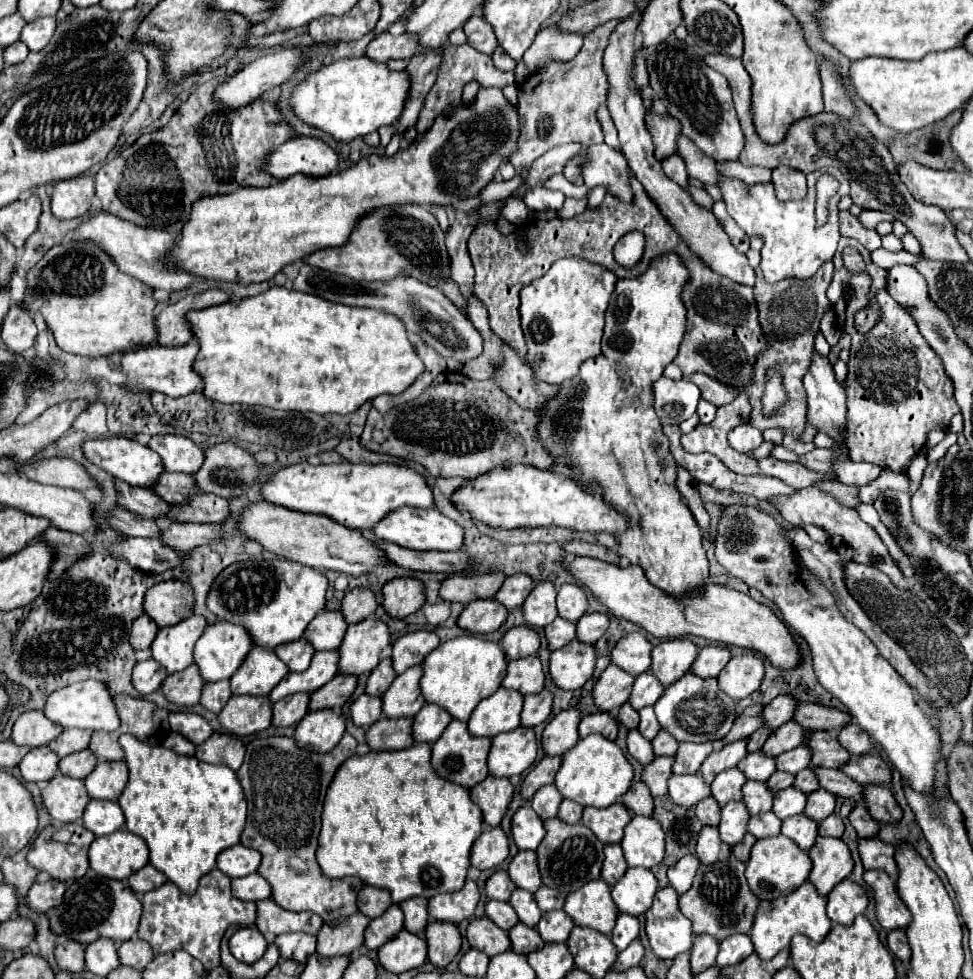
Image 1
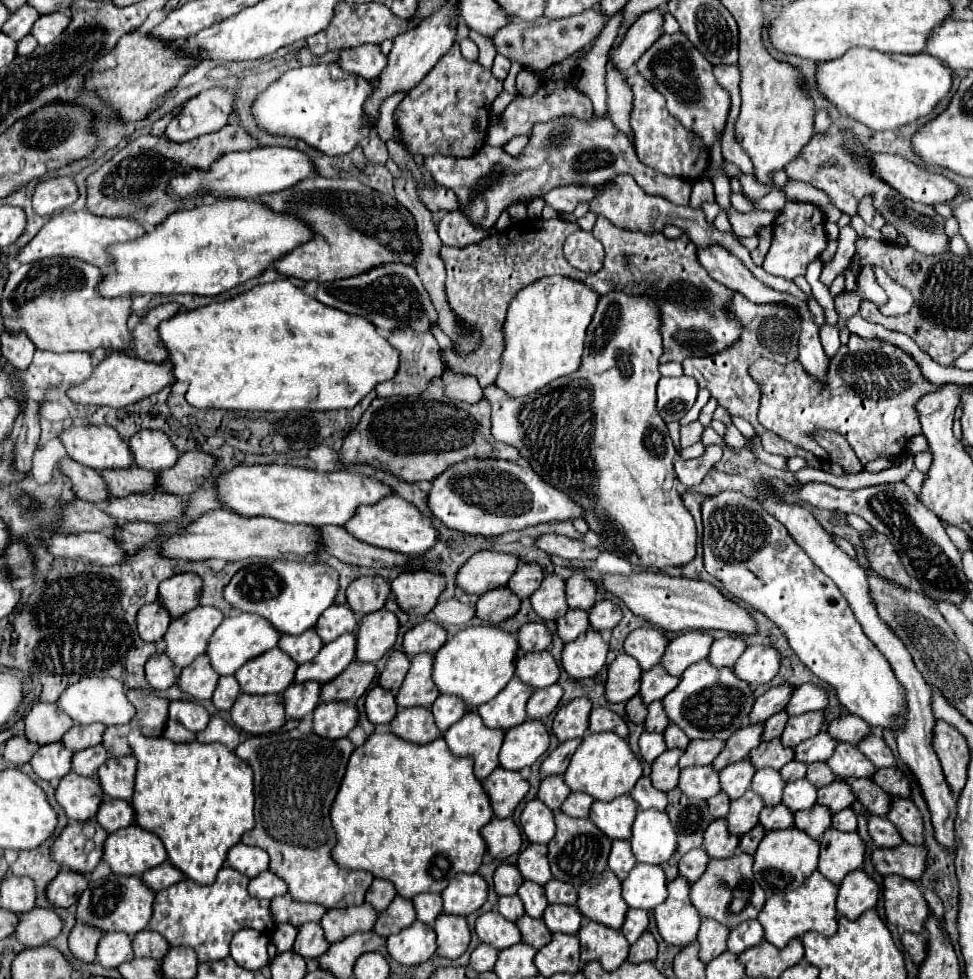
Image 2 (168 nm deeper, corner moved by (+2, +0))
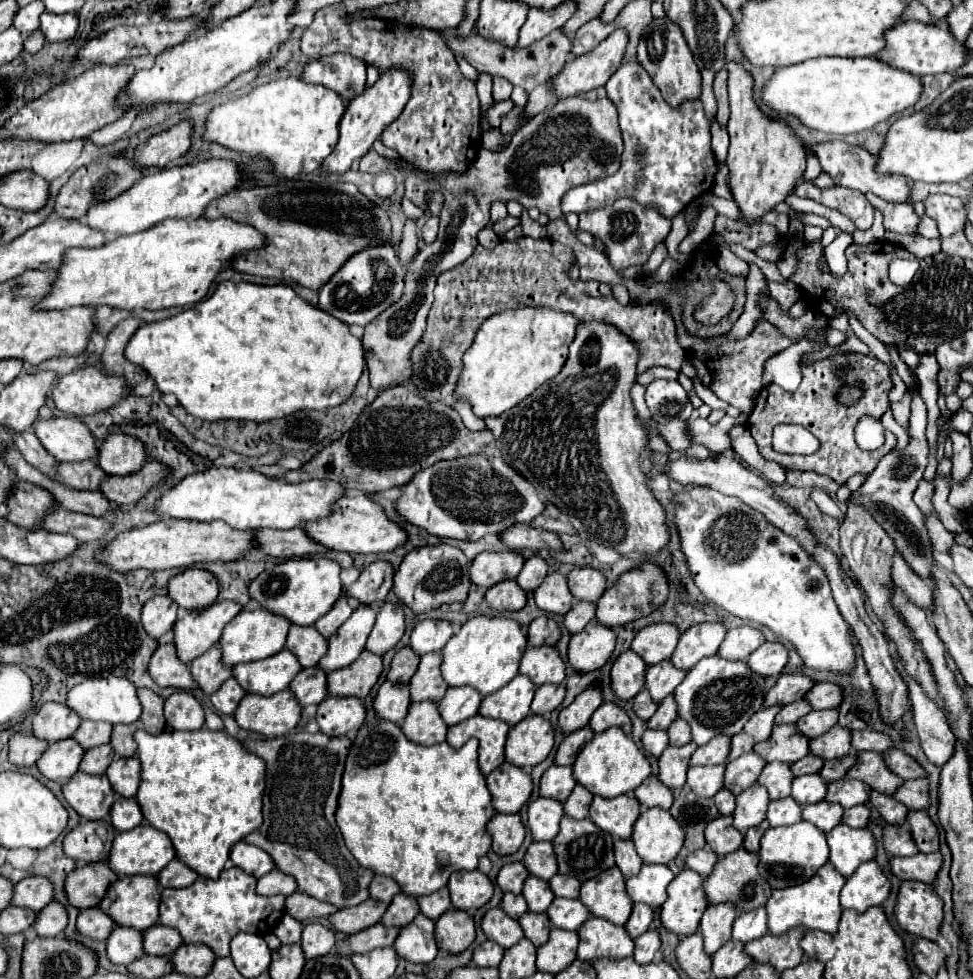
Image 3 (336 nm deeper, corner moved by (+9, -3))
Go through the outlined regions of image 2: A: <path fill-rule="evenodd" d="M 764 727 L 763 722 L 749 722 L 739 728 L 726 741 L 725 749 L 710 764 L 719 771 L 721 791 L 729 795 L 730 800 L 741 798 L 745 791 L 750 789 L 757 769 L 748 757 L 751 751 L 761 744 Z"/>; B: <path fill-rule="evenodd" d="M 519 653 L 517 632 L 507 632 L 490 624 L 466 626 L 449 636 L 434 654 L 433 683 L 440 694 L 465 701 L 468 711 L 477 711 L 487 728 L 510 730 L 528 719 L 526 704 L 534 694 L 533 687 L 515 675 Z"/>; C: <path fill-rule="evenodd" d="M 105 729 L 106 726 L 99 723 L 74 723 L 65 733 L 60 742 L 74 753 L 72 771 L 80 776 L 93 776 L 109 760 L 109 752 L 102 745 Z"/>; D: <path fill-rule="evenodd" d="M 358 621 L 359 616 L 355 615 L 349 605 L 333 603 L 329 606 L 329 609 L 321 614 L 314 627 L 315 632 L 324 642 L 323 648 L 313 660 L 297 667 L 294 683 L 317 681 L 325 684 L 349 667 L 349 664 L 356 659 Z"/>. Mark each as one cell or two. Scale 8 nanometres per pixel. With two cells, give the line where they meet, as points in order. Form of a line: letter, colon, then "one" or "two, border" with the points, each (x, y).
A: two, border (747, 758), (733, 761), (719, 771)
B: two, border (514, 674), (493, 697), (479, 705), (476, 710)
C: two, border (101, 744), (98, 743), (73, 752)
D: two, border (356, 629), (342, 633), (324, 644)

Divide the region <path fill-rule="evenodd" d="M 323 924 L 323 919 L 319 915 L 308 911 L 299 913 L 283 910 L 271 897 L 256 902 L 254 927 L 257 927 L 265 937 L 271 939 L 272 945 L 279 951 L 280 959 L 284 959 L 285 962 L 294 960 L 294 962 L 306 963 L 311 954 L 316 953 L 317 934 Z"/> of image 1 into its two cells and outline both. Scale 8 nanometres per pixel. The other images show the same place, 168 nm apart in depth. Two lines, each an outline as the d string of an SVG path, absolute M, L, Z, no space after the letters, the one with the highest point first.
M271 897L256 902L254 927L269 939L279 934L294 932L304 932L317 937L323 924L319 915L308 911L299 913L283 910Z
M304 932L279 934L270 941L277 947L280 959L284 959L285 962L294 960L294 962L306 963L311 954L316 953L317 937Z

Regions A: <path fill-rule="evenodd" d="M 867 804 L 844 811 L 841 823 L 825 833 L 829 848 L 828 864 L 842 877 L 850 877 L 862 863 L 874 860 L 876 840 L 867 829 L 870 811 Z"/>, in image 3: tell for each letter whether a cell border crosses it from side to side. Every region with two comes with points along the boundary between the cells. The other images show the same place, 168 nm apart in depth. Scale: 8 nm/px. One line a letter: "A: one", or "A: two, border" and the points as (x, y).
A: two, border (841, 822), (852, 828), (866, 828)

